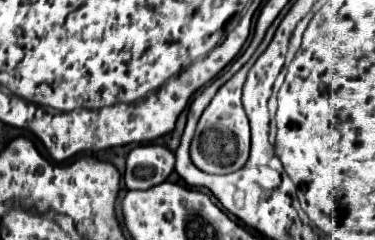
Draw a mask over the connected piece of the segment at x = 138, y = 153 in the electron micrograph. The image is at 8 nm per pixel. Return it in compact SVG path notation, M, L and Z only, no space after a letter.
M136 146L126 160L124 182L128 190L148 190L162 184L174 170L174 154L166 146Z

